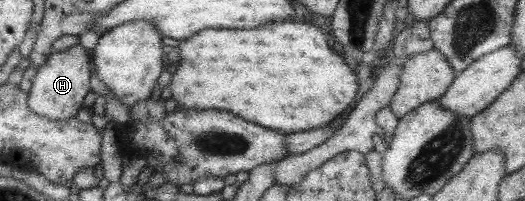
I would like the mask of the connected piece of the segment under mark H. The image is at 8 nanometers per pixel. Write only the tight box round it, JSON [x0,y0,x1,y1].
[29,43,95,121]

